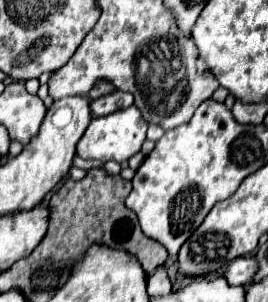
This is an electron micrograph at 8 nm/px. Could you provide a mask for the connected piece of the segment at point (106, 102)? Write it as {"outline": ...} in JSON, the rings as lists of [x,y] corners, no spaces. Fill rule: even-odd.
{"outline":[[[116,90],[114,94],[108,94],[108,96],[102,96],[98,100],[92,100],[90,108],[92,108],[92,114],[94,116],[106,116],[106,114],[112,114],[116,110],[122,110],[122,108],[132,106],[132,102],[134,102],[132,94]]]}

